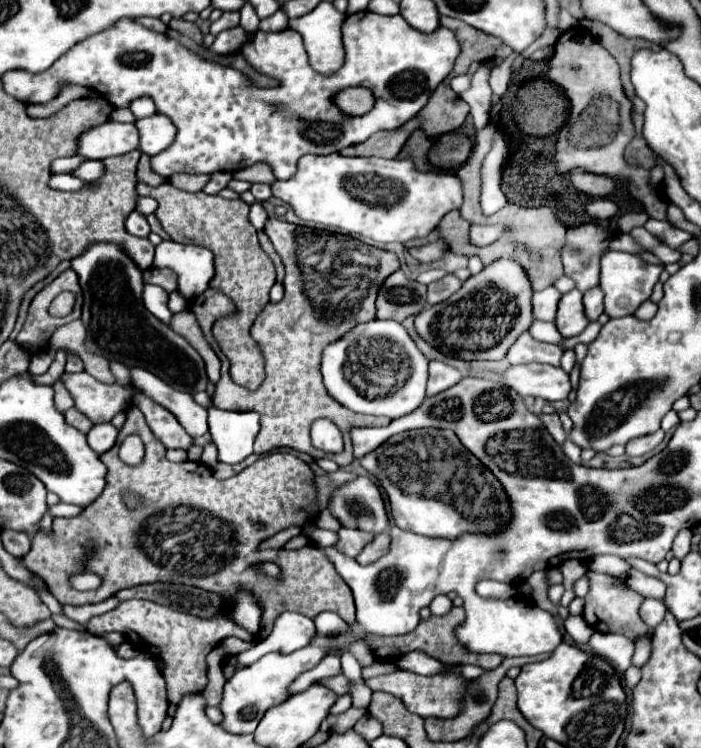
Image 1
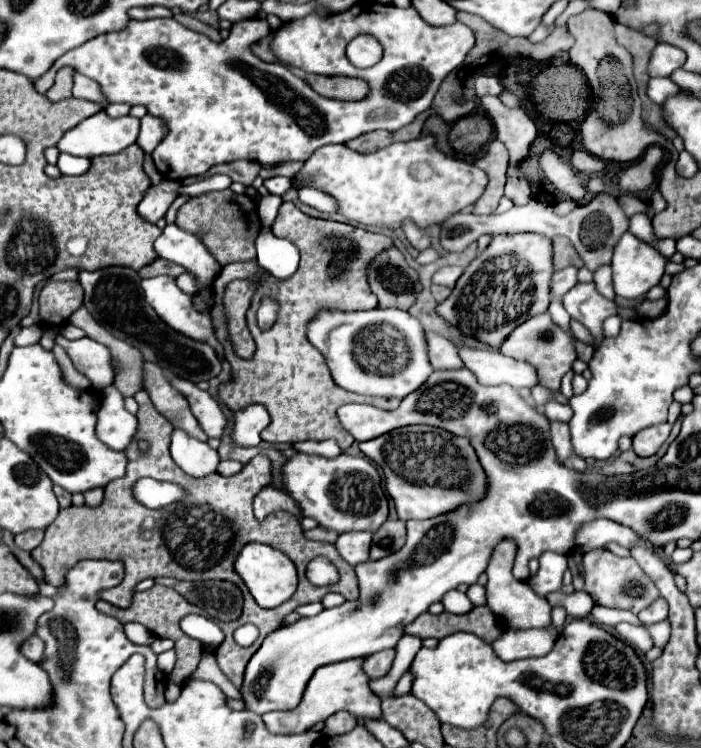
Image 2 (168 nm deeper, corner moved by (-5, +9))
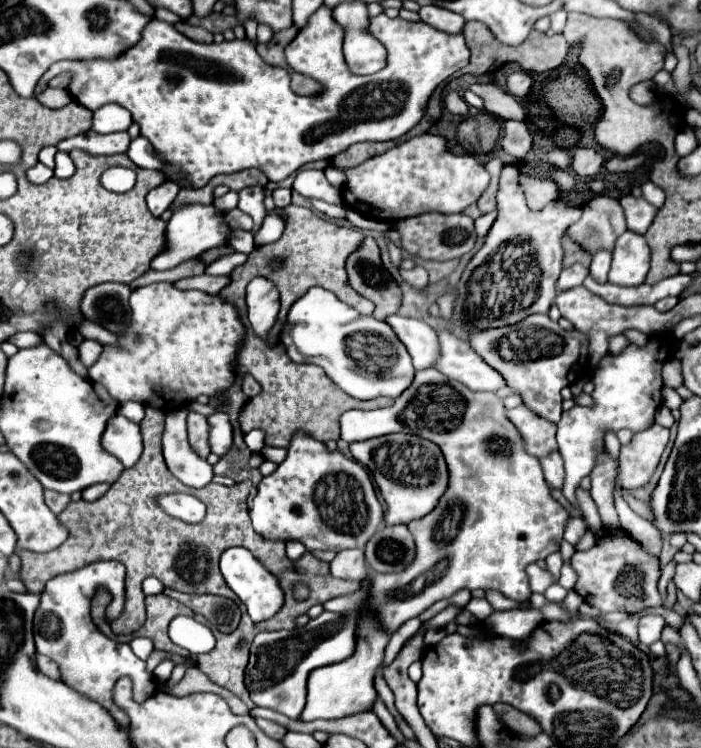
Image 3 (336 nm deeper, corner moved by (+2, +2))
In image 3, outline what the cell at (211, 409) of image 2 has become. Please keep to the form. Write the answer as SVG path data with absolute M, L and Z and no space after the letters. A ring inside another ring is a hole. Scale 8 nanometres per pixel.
M217 411L207 417L209 423L209 445L211 453L215 455L225 455L233 443L233 429L229 423L229 417L223 411Z

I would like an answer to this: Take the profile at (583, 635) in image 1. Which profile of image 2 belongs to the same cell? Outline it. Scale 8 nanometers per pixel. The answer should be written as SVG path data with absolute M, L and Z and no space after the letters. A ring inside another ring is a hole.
M556 590L556 592L550 592L546 599L552 608L562 606L572 618L588 618L594 608L594 600L586 592L578 592L578 590L574 590L571 594Z

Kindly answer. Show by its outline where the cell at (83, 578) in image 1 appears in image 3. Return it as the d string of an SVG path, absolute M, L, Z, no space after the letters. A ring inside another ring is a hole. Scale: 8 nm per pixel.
M97 561L97 563L87 565L87 567L81 567L77 571L63 573L59 577L49 579L45 591L41 593L41 605L35 611L35 645L37 645L37 651L39 653L51 657L59 665L61 681L63 683L67 683L71 689L75 689L77 693L85 695L87 699L97 701L101 707L105 707L111 713L111 717L119 723L119 727L125 729L127 727L127 715L111 699L113 685L117 683L119 677L129 675L133 679L133 695L135 695L135 701L137 703L143 703L145 699L149 699L157 691L157 681L155 681L155 675L145 669L145 661L141 661L131 651L131 647L127 643L113 641L113 639L109 639L107 635L103 635L95 627L95 623L91 619L91 599L93 599L93 595L99 589L109 591L109 595L113 599L123 599L123 593L125 593L125 567L123 567L123 563L119 563L119 561Z

